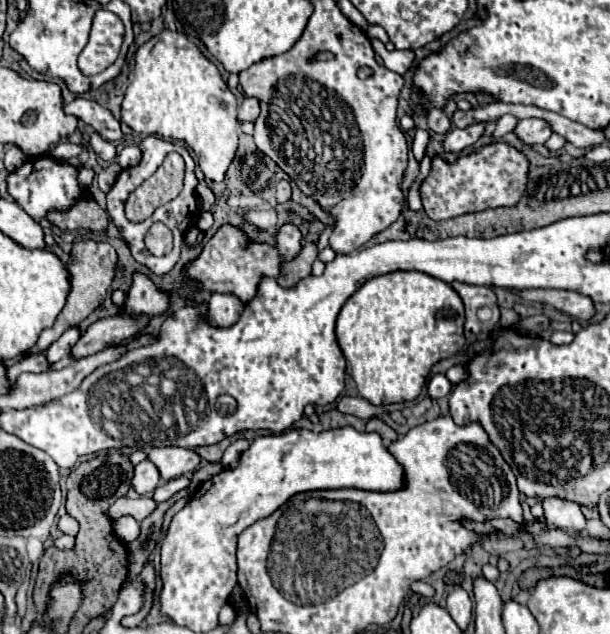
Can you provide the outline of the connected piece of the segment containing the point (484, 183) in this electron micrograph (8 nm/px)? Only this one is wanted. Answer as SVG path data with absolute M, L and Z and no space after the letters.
M491 142L467 156L459 156L455 162L447 162L441 156L431 158L431 172L421 182L419 194L425 214L431 220L449 220L467 212L481 212L497 206L515 206L525 196L529 178L529 160L523 152L505 142Z

